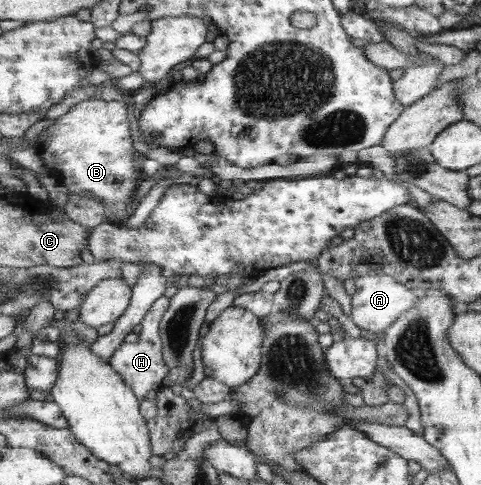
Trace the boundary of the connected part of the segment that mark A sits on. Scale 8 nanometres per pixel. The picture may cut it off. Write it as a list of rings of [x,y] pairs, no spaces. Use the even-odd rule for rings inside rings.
[[[367,273],[355,280],[356,290],[352,294],[352,310],[349,315],[352,321],[360,327],[376,334],[388,330],[404,313],[412,309],[419,300],[416,293],[407,285],[380,273]]]

